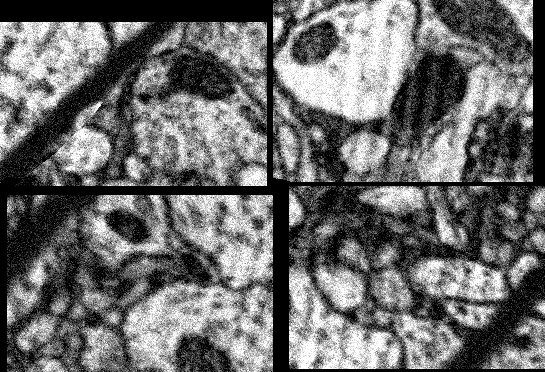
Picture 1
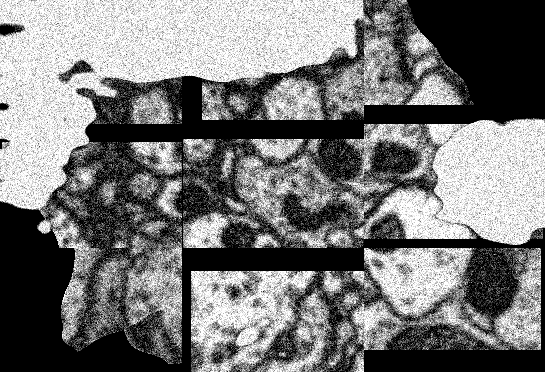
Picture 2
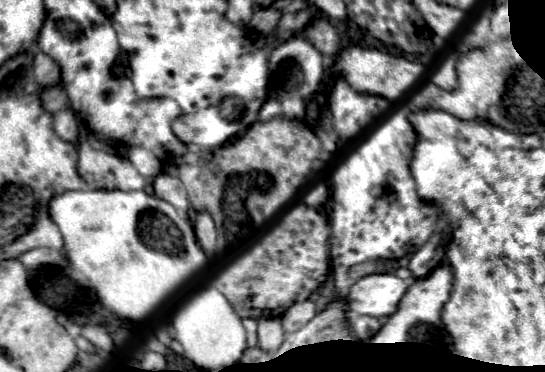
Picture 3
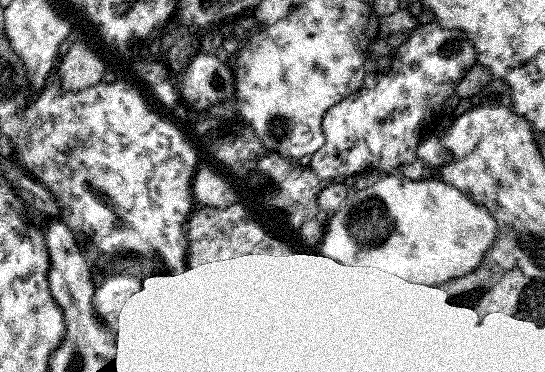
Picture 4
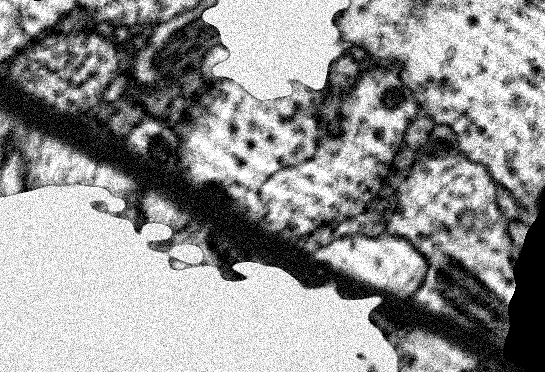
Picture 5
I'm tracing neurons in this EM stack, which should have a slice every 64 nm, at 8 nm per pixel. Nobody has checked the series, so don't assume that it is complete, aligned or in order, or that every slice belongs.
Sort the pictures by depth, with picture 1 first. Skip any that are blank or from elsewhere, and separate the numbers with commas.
1, 2, 3, 5, 4

